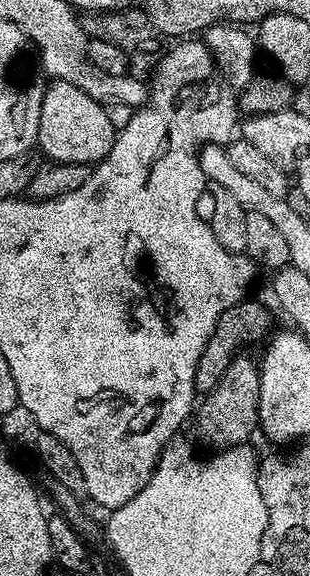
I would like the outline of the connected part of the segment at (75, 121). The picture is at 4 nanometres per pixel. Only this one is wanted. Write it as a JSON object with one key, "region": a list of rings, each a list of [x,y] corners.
{"region":[[[53,79],[45,86],[36,141],[39,150],[51,162],[95,165],[106,158],[115,140],[116,130],[114,125],[110,125],[105,104],[90,97],[90,93],[82,93],[82,89],[70,85],[70,81]]]}

